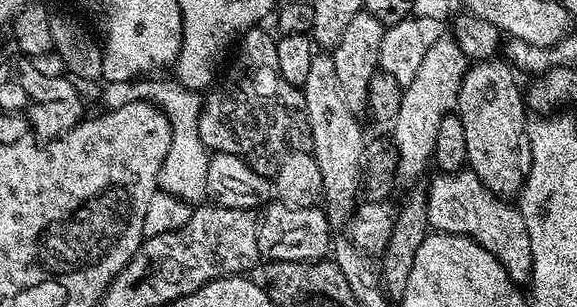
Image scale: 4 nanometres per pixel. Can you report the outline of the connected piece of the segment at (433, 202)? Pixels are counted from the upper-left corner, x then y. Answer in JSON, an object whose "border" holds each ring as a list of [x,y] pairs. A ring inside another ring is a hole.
{"border":[[[461,170],[453,175],[438,174],[426,188],[427,222],[435,232],[447,232],[453,236],[466,236],[482,244],[504,266],[515,284],[522,286],[530,279],[532,270],[532,242],[530,231],[521,211],[509,199],[498,196],[476,173]]]}

